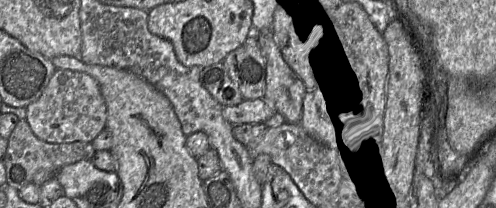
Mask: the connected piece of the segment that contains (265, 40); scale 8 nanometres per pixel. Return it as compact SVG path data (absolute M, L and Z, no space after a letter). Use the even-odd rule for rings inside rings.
M271 29L257 31L257 39L266 60L264 97L275 105L287 122L299 124L309 86L285 61Z

